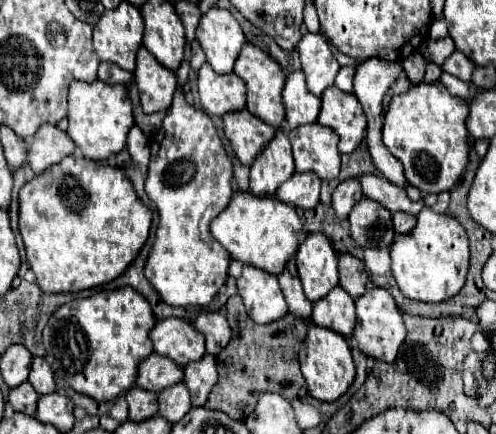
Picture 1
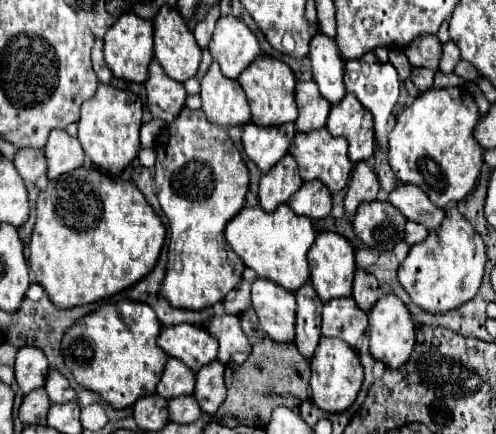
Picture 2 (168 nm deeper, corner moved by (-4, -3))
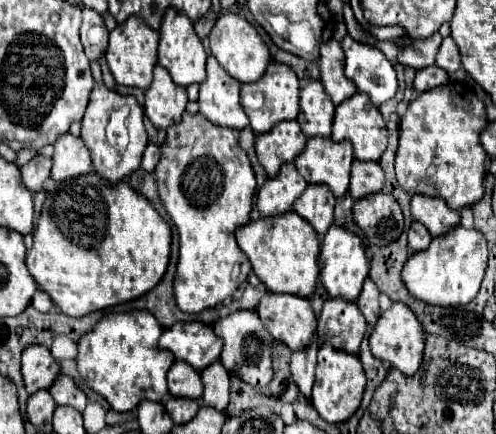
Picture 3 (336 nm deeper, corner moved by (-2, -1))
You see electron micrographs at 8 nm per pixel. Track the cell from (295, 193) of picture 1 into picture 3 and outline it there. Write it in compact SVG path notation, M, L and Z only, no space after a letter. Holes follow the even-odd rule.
M308 185L308 189L296 201L294 211L304 217L320 235L324 235L334 223L334 201L336 197L328 185Z

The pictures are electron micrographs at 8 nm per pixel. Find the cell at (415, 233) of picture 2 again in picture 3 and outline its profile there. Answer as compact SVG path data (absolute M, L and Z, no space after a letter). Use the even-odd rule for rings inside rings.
M414 221L408 231L408 247L412 251L424 251L424 249L428 249L430 241L432 241L432 235L428 233L428 229L422 223Z

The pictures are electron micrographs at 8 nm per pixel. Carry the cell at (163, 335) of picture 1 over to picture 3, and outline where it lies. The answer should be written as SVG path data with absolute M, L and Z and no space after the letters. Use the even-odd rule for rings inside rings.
M180 321L164 329L160 347L168 349L176 359L188 361L194 369L202 371L220 359L222 341L210 325L198 321Z

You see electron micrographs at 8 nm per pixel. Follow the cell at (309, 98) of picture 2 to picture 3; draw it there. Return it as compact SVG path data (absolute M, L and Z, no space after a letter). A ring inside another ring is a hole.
M320 81L308 83L300 91L300 113L298 123L306 137L330 137L334 117L334 103L324 93Z

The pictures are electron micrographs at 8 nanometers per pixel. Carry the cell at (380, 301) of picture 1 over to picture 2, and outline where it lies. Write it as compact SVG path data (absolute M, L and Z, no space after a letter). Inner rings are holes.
M382 295L374 303L374 307L368 311L368 341L370 341L372 357L382 361L384 365L398 369L402 363L408 361L416 341L414 323L412 323L408 307L396 295Z

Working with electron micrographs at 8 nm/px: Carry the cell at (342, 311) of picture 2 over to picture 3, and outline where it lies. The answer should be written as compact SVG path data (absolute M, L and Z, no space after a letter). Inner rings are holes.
M330 297L318 319L318 337L322 343L330 343L336 349L358 353L366 333L366 321L354 301L342 297Z

